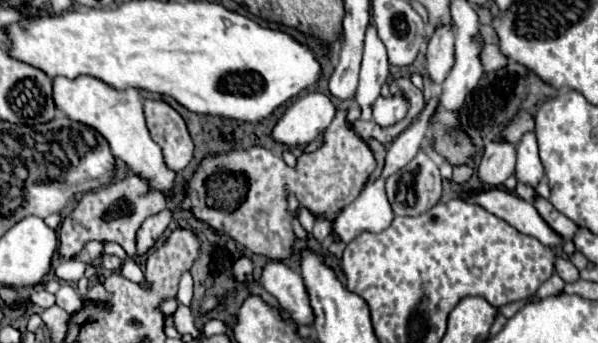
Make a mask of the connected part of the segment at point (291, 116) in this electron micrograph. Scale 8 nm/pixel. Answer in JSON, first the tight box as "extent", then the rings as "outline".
{"extent":[271,92,335,146],"outline":[[[311,92],[291,102],[271,130],[271,138],[285,146],[307,146],[319,138],[335,118],[329,96]]]}

